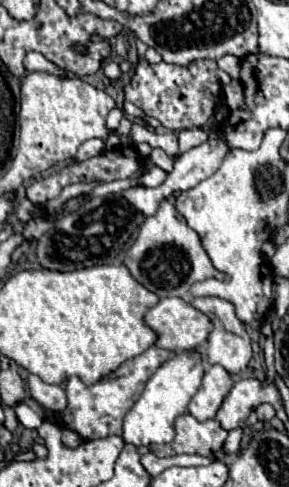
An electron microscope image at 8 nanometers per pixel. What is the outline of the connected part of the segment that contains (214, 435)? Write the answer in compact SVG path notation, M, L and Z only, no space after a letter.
M191 413L177 417L177 435L167 445L151 445L149 451L159 457L173 457L179 453L213 455L223 447L227 431L219 427L219 421L197 421Z

